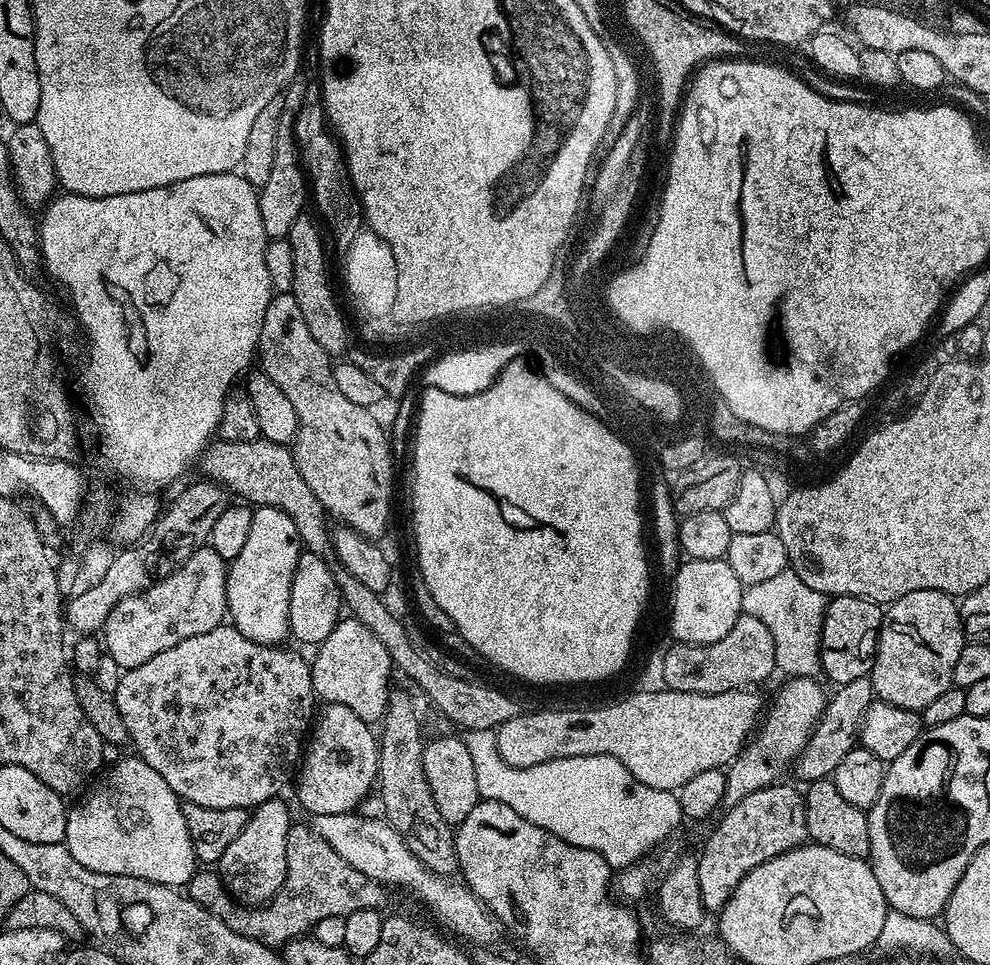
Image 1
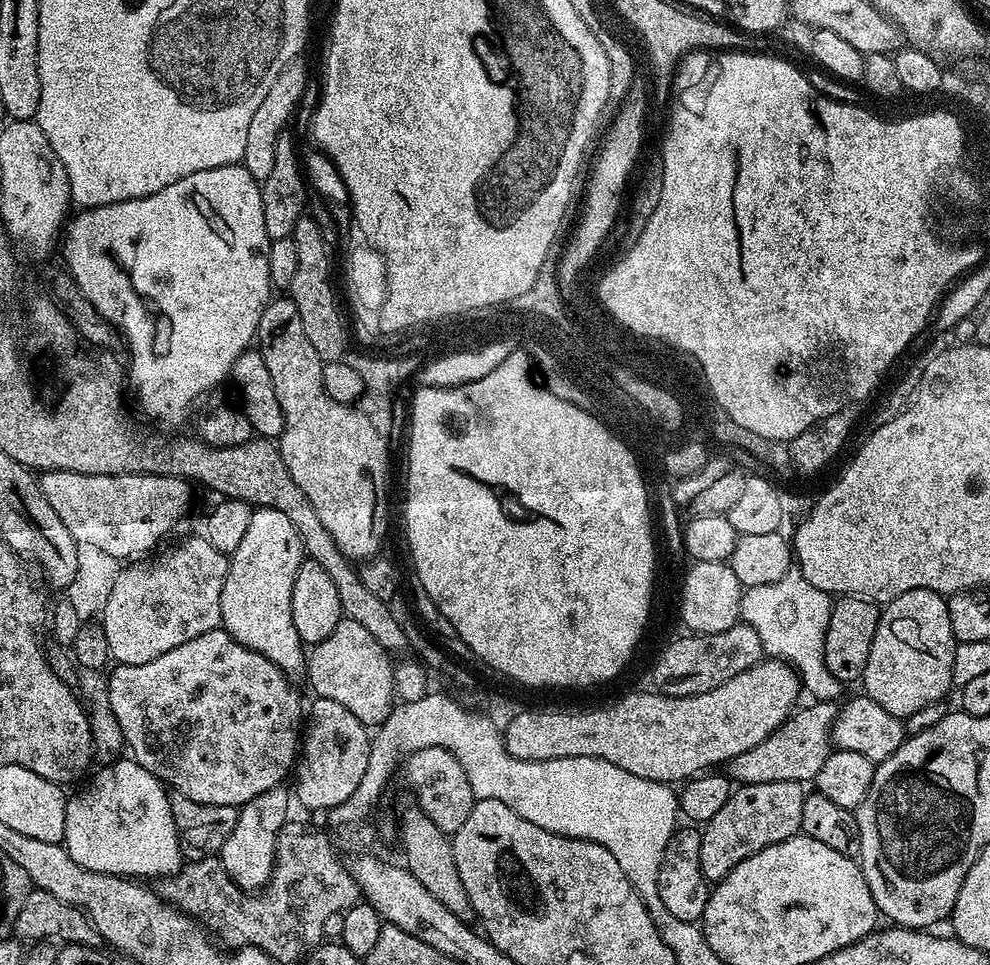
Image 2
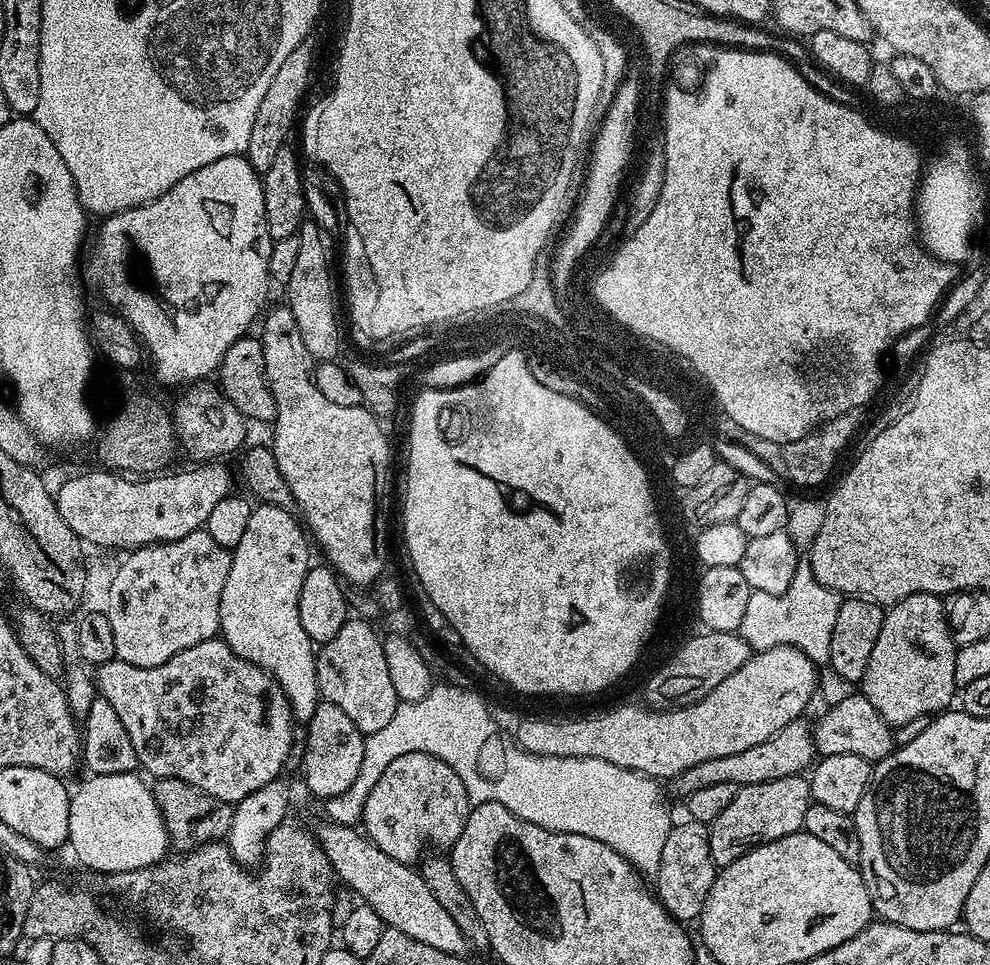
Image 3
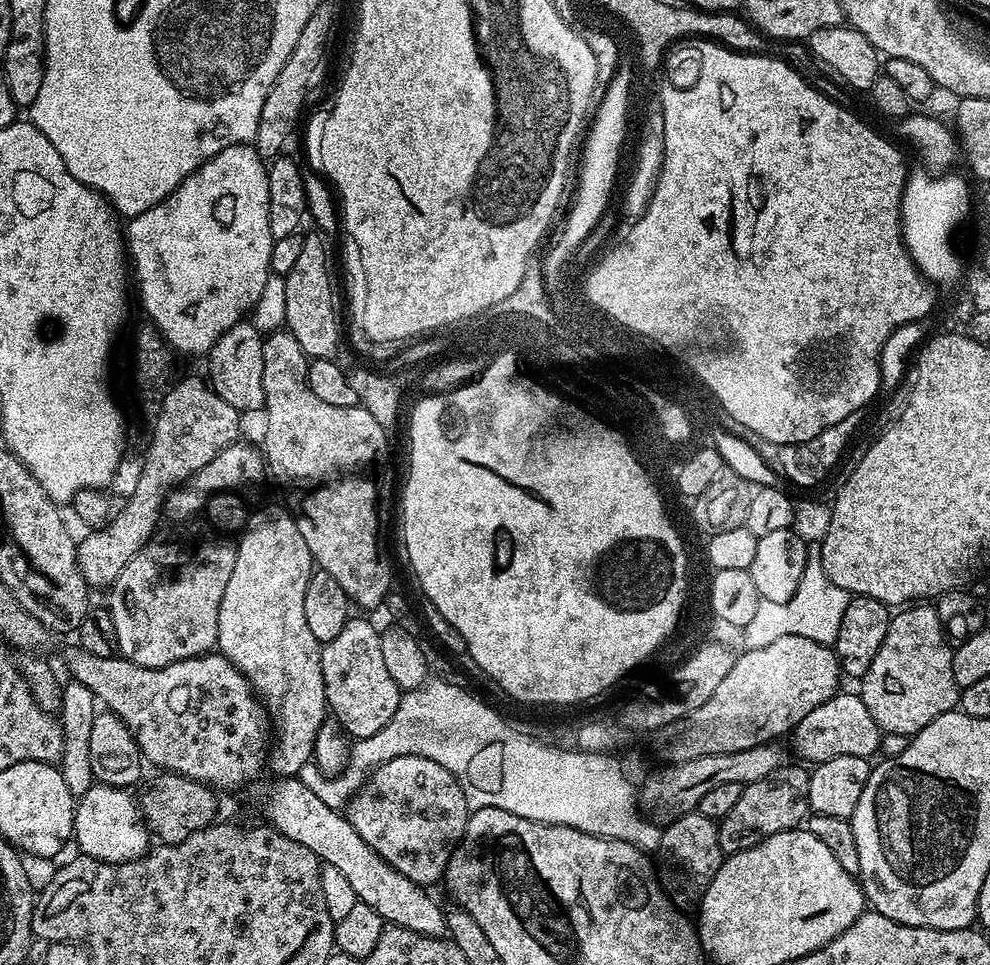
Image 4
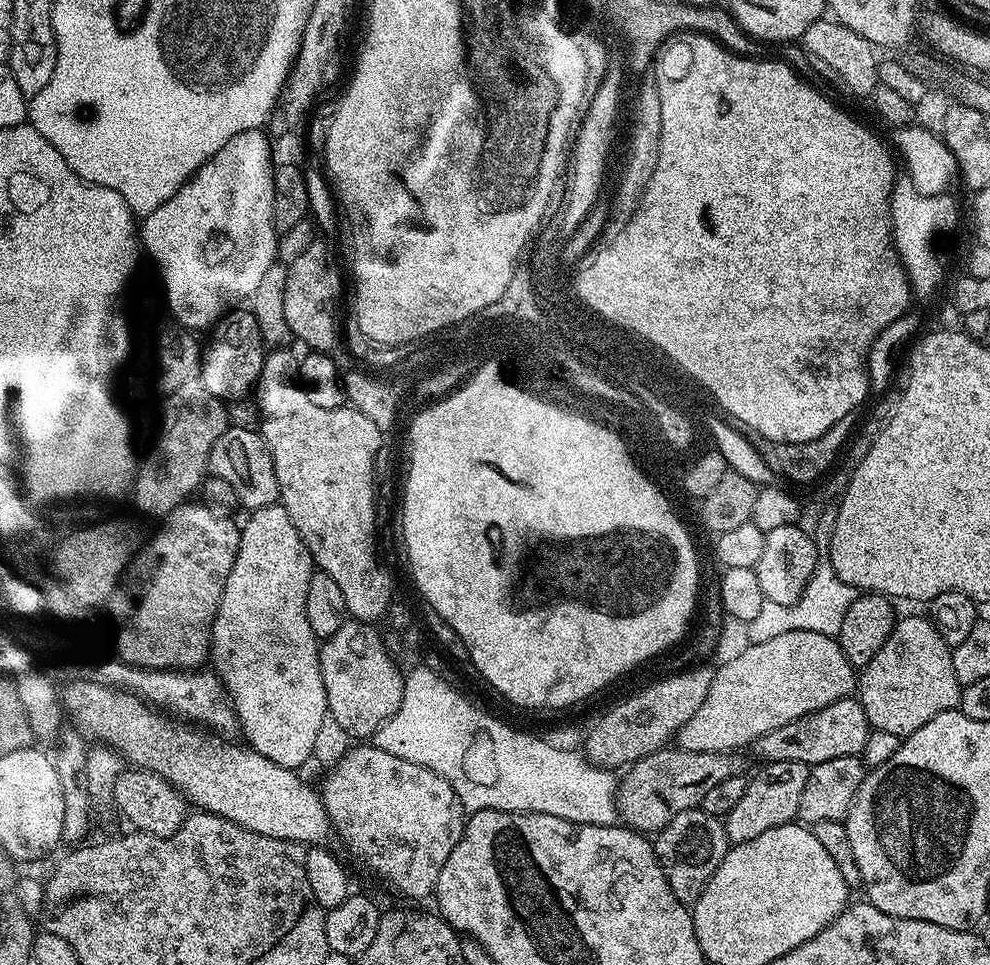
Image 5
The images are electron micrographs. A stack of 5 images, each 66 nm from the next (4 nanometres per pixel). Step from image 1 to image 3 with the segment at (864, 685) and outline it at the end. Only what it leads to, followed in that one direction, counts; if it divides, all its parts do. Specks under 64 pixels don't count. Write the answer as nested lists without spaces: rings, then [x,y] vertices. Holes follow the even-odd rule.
[[[804,718],[792,720],[782,730],[778,730],[778,734],[770,734],[766,742],[750,746],[750,750],[726,754],[726,758],[710,758],[710,762],[698,762],[698,766],[690,766],[684,769],[682,775],[675,777],[674,784],[681,788],[681,793],[687,794],[722,782],[734,782],[739,787],[746,787],[786,778],[787,775],[801,775],[817,755],[816,743],[812,740],[812,728],[806,721]]]

